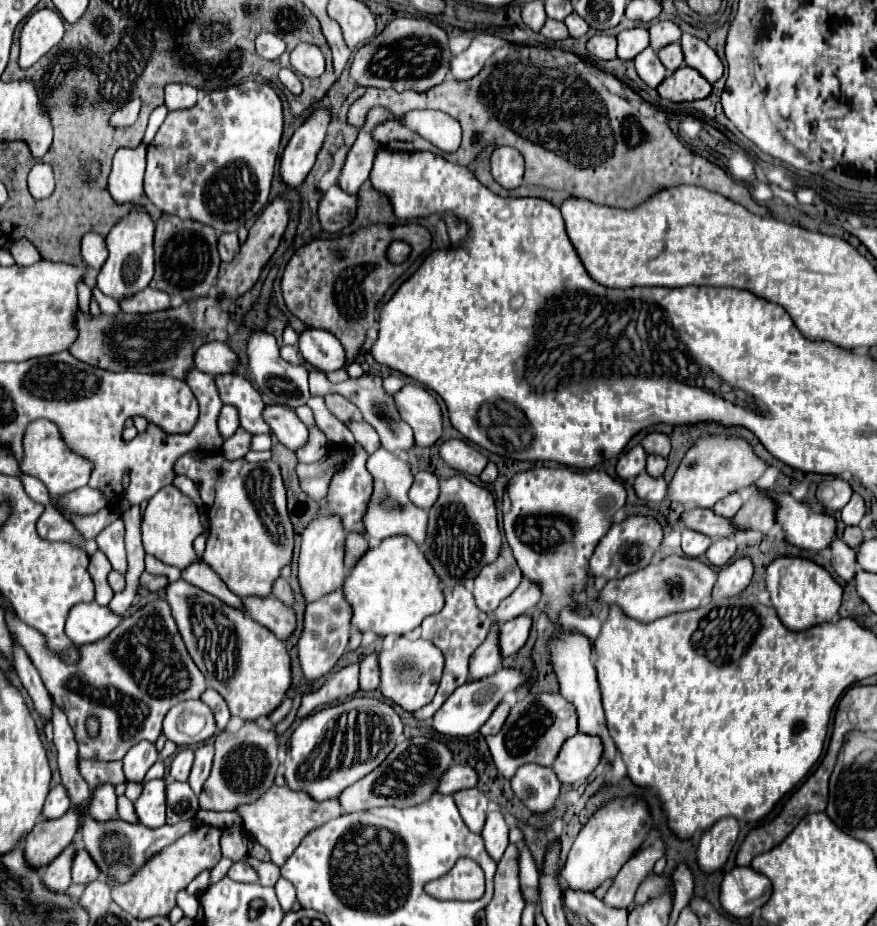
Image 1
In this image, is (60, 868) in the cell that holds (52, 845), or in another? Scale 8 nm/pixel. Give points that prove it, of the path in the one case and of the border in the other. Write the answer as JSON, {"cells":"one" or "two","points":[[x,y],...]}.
{"cells":"two","points":[[39,871],[50,865],[60,853],[64,852],[66,847],[75,843]]}

